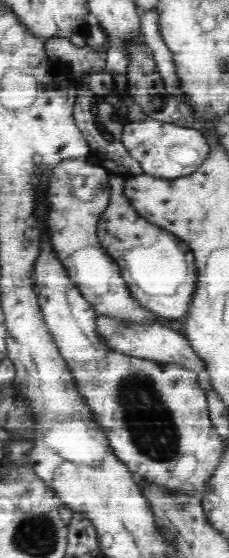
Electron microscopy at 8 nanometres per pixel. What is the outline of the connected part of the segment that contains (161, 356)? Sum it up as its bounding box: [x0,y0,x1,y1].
[96,316,207,374]

